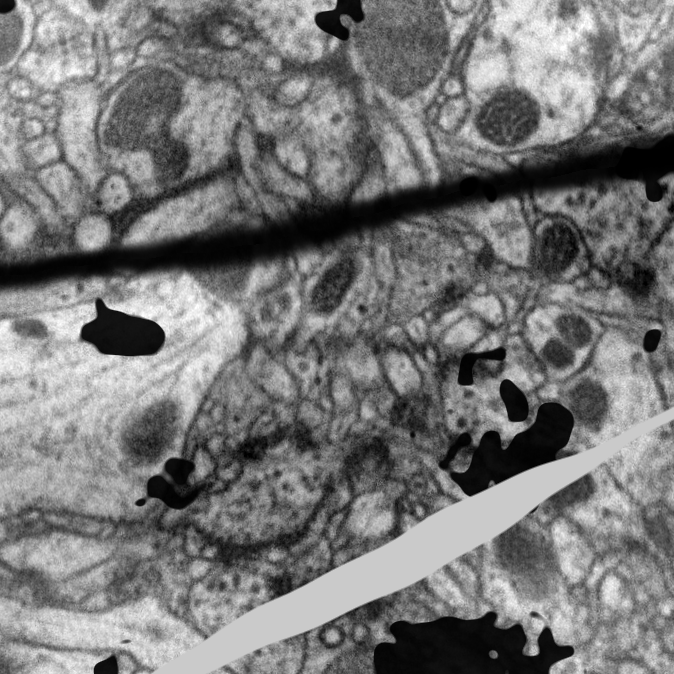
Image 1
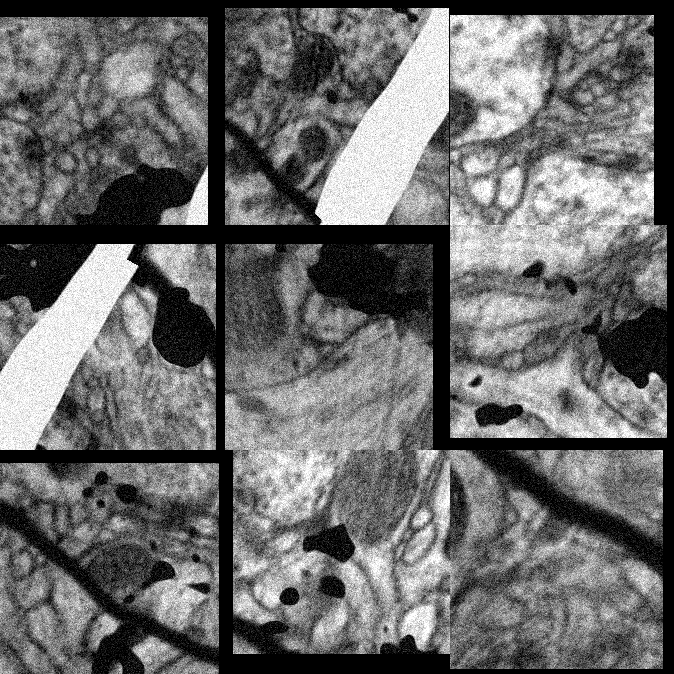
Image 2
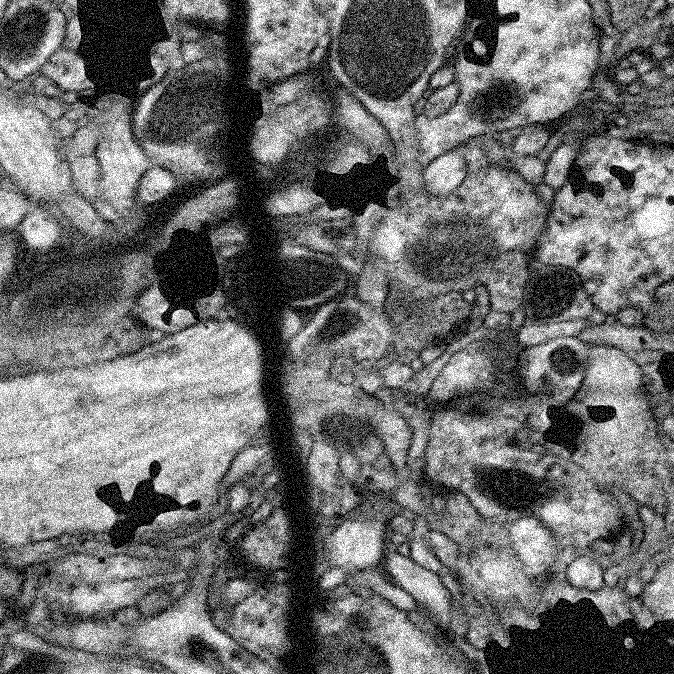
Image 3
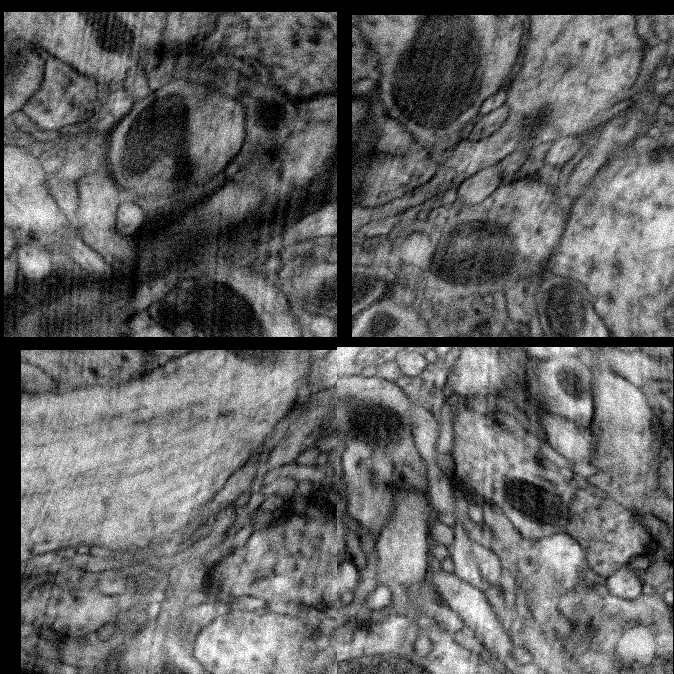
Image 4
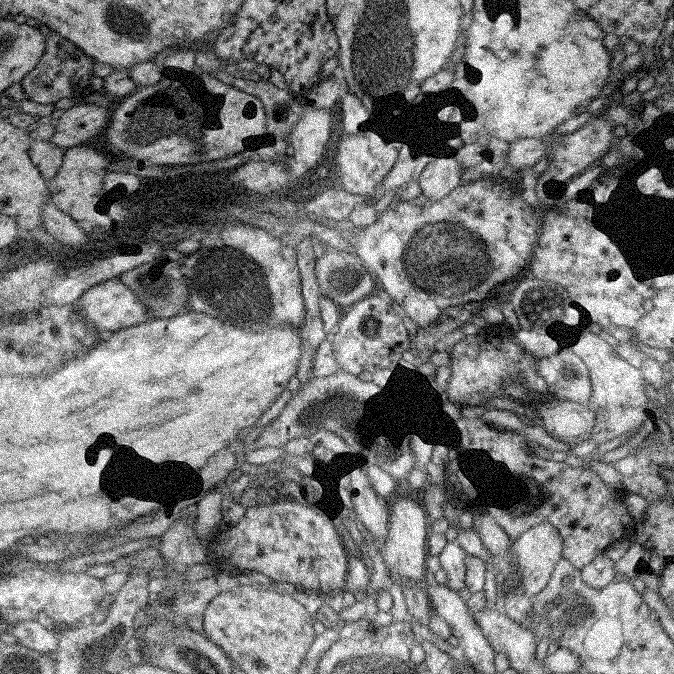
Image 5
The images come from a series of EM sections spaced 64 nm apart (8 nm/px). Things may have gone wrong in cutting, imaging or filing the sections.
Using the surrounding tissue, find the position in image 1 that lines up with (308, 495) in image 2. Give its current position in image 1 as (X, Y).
(315, 32)

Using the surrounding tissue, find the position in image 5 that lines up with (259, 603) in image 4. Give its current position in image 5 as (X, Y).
(265, 577)

